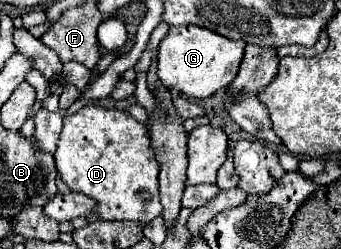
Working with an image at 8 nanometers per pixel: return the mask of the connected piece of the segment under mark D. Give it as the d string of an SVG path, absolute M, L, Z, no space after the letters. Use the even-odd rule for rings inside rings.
M84 105L74 115L66 115L54 157L56 169L64 183L72 191L80 191L98 203L96 215L100 219L130 219L148 223L162 213L162 205L158 201L160 165L156 165L156 153L152 153L152 145L148 145L148 125L136 121L130 113L120 109L108 109L102 105Z

